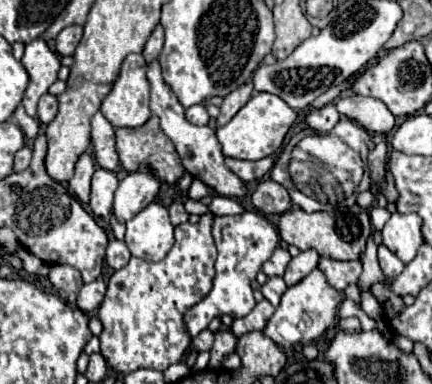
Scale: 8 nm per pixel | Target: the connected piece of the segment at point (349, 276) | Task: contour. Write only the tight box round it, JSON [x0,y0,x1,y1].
[319,259,361,291]

